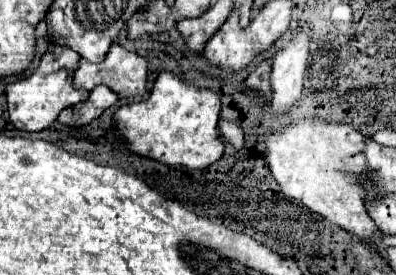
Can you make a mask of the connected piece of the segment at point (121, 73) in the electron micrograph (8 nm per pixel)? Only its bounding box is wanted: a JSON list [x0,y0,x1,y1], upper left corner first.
[73,44,147,98]

